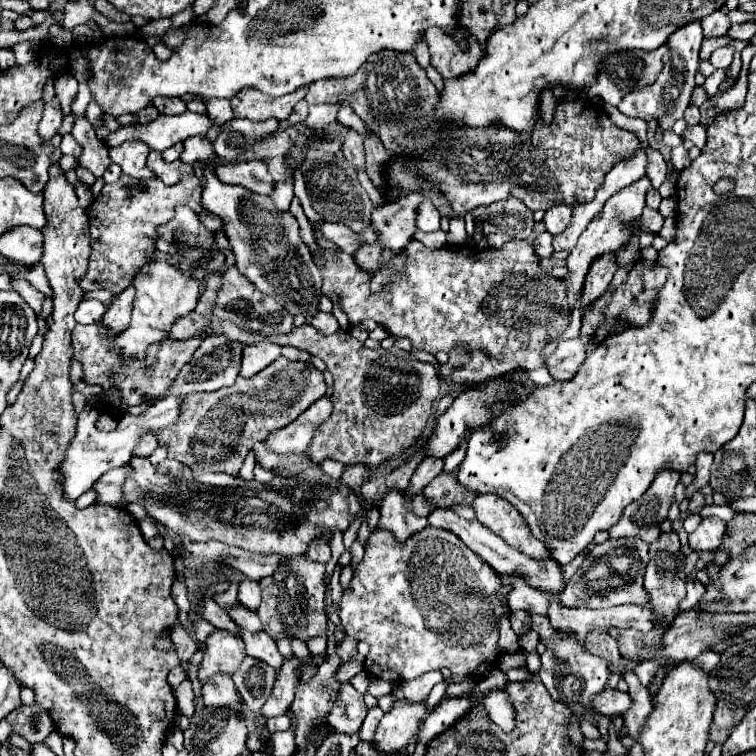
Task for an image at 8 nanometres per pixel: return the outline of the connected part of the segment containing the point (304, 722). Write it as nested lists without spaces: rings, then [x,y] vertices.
[[[334,640],[328,642],[328,652],[330,656],[324,664],[318,666],[318,674],[310,682],[298,684],[296,698],[290,706],[298,720],[298,728],[296,728],[298,750],[308,746],[316,722],[330,710],[338,694],[338,684],[334,684],[334,672],[340,666],[340,656],[336,654]]]

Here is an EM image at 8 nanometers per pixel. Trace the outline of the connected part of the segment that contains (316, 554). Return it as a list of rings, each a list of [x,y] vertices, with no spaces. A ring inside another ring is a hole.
[[[320,538],[320,540],[314,540],[310,542],[308,550],[304,552],[304,558],[306,560],[312,560],[312,562],[322,562],[322,564],[328,564],[328,560],[332,558],[330,554],[330,546]]]

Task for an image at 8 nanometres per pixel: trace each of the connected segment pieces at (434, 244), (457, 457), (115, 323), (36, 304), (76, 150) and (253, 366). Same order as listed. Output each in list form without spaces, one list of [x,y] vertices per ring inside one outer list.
[[[417,229],[413,239],[422,242],[427,248],[432,250],[443,248],[448,244],[447,233],[442,230],[433,233],[424,233]]]
[[[467,430],[466,438],[464,438],[464,442],[462,442],[462,444],[460,444],[460,446],[454,452],[452,452],[452,454],[449,454],[447,457],[445,457],[443,472],[446,473],[453,472],[462,462],[462,460],[465,457],[467,443],[468,440],[470,439],[471,433],[472,430]]]
[[[128,286],[122,294],[118,294],[110,302],[110,306],[108,306],[108,310],[106,310],[104,318],[102,318],[102,322],[108,326],[108,332],[118,332],[122,328],[124,330],[128,328],[132,302],[134,302],[134,288],[132,286]]]
[[[14,278],[12,280],[12,288],[26,300],[26,304],[38,314],[40,308],[42,308],[42,302],[44,302],[44,294],[38,292],[30,282],[26,280],[20,280],[20,278]]]
[[[66,134],[66,136],[62,138],[60,150],[62,150],[62,154],[70,154],[70,156],[74,156],[76,160],[78,160],[80,154],[82,154],[82,146],[80,146],[80,144],[70,136],[70,134]]]
[[[260,342],[252,346],[244,346],[244,356],[242,356],[242,370],[240,376],[250,378],[270,366],[274,360],[282,356],[282,346],[272,344],[272,342]]]

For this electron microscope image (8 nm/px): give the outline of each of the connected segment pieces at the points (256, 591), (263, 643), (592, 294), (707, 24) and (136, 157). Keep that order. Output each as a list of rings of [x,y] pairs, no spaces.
[[[254,580],[242,582],[240,588],[238,588],[238,600],[240,600],[242,606],[256,612],[258,606],[260,606],[260,586],[258,586],[258,582],[254,582]]]
[[[240,628],[240,636],[246,642],[246,652],[248,656],[254,656],[266,664],[270,664],[272,668],[280,670],[284,664],[284,656],[278,652],[278,646],[274,640],[270,640],[270,636],[266,636],[266,632],[258,632],[258,634],[250,634],[246,630]]]
[[[614,252],[598,256],[592,264],[590,270],[586,274],[586,282],[584,282],[584,292],[582,292],[582,312],[586,310],[586,304],[590,304],[590,300],[602,296],[602,292],[608,290],[608,284],[614,276],[614,272],[618,270],[616,260],[614,260]]]
[[[716,10],[710,16],[706,16],[702,20],[702,28],[704,28],[704,36],[712,38],[712,36],[724,36],[730,28],[730,20],[726,16],[724,10]]]
[[[124,142],[110,148],[110,160],[116,162],[126,176],[132,178],[152,178],[154,172],[146,166],[146,156],[150,148],[142,142]]]

